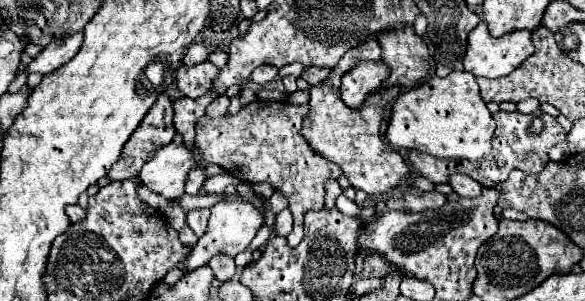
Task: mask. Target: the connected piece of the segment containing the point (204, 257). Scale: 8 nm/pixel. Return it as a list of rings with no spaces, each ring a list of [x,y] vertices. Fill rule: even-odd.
[[[217,202],[215,206],[211,206],[211,216],[209,216],[209,226],[205,230],[205,234],[199,238],[199,242],[195,244],[195,248],[185,256],[185,260],[177,266],[171,268],[167,272],[167,276],[163,278],[165,284],[175,284],[185,272],[191,272],[203,264],[207,264],[215,254],[225,254],[229,258],[235,258],[239,252],[243,252],[251,240],[255,238],[257,230],[263,224],[263,216],[259,214],[257,208],[253,208],[249,202]]]

